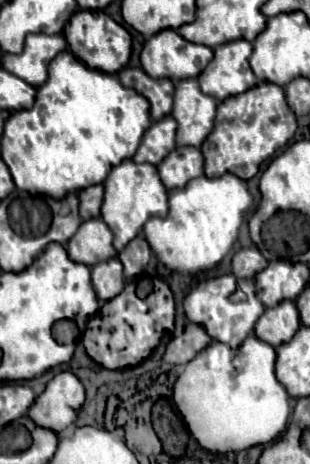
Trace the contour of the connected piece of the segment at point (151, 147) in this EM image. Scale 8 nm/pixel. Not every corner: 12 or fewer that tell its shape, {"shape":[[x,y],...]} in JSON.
{"shape":[[176,120],[154,122],[132,160],[160,164],[176,148]]}

